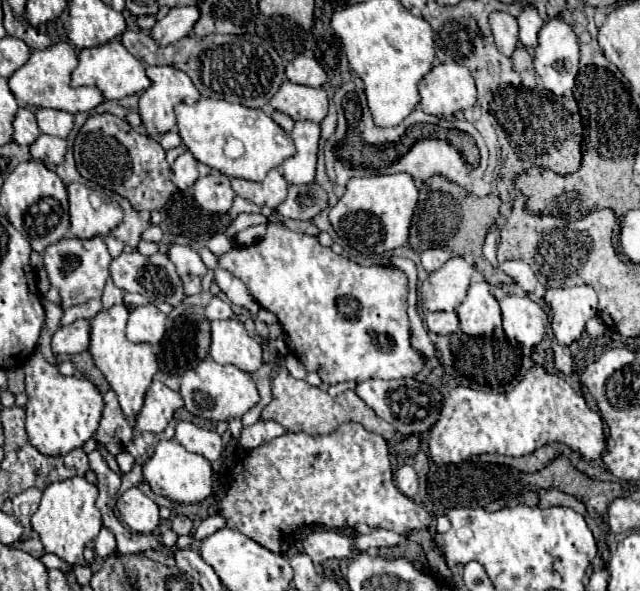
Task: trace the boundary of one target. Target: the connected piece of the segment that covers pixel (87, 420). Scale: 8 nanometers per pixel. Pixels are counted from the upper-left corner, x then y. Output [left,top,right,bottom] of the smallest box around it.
[23,351,103,455]

